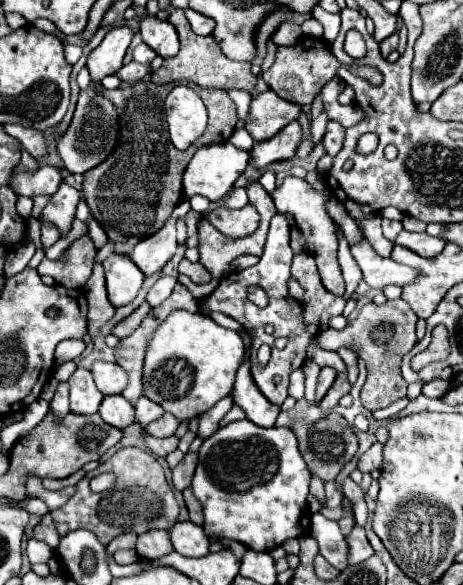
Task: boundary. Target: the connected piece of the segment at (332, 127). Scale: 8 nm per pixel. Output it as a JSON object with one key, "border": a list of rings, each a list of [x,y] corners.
{"border":[[[329,122],[327,124],[327,132],[323,136],[323,146],[325,146],[325,152],[329,156],[335,156],[341,146],[343,146],[343,138],[345,138],[345,128],[339,126],[337,122]]]}

